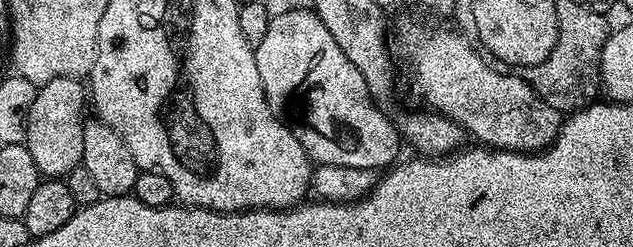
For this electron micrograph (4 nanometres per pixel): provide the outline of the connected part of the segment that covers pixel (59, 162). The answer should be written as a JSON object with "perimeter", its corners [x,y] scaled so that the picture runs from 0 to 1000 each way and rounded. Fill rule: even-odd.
{"perimeter":[[[87,316],[58,360],[54,421],[44,429],[41,587],[71,725],[100,725],[128,668],[130,534],[136,490],[133,429],[136,445],[136,348],[125,316]]]}

